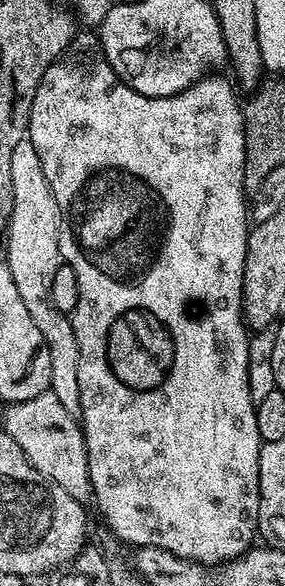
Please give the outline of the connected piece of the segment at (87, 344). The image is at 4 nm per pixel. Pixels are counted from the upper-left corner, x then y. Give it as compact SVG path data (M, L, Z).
M83 30L72 39L71 44L56 56L54 62L45 70L41 82L37 86L37 94L33 98L33 110L29 118L29 126L25 130L26 135L33 142L33 150L37 150L37 158L41 158L41 166L45 170L45 178L53 190L53 198L57 198L57 206L61 210L61 230L59 231L59 255L71 267L75 275L75 284L79 287L79 297L75 300L75 312L70 313L71 325L77 334L77 346L81 354L81 362L78 366L78 381L81 382L81 427L85 446L87 447L87 461L89 462L89 478L91 479L91 491L93 504L99 507L103 514L103 520L111 527L113 535L124 540L130 546L153 546L164 548L181 558L198 560L200 562L226 562L237 558L248 548L252 547L256 539L259 524L259 482L257 479L257 433L255 430L255 405L256 400L251 397L249 390L249 329L243 319L243 271L245 270L245 254L247 253L247 233L249 231L249 200L245 195L243 185L243 167L245 166L245 130L243 129L243 109L241 100L235 97L236 89L230 79L222 80L219 74L208 74L195 84L190 84L185 90L181 90L172 96L146 96L137 94L127 85L121 77L109 66L109 62L103 53L103 47L99 45L99 37L94 31Z

